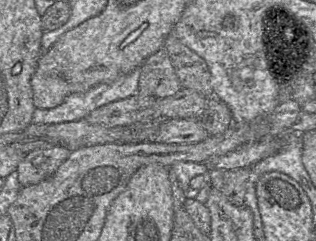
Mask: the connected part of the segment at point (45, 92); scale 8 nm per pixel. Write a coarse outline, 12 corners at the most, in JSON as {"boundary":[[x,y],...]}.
{"boundary":[[39,68],[31,79],[36,108],[55,108],[71,94],[64,77]]}

